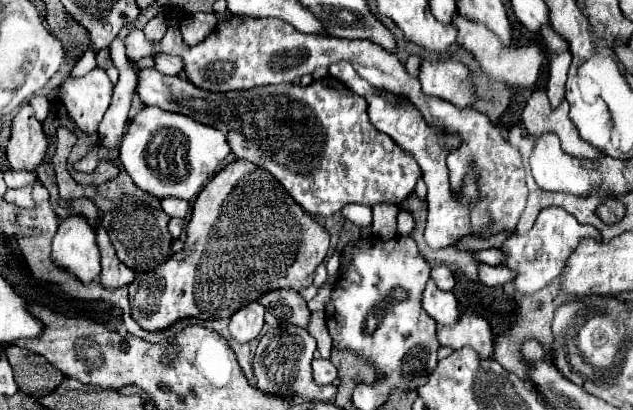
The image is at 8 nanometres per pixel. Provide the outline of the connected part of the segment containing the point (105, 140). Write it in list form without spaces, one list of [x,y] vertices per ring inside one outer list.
[[[115,39],[111,43],[111,59],[115,67],[119,69],[119,81],[113,89],[111,105],[99,123],[99,139],[101,145],[107,149],[119,147],[123,139],[123,129],[129,119],[129,107],[131,107],[131,97],[135,95],[135,69],[131,67],[129,57],[125,55],[125,43],[121,39]]]

